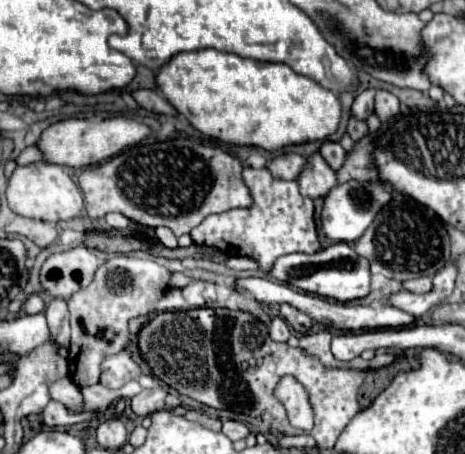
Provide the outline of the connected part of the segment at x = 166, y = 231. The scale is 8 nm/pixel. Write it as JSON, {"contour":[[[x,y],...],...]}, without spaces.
{"contour":[[[157,227],[155,233],[165,247],[177,247],[177,235],[169,227]]]}

